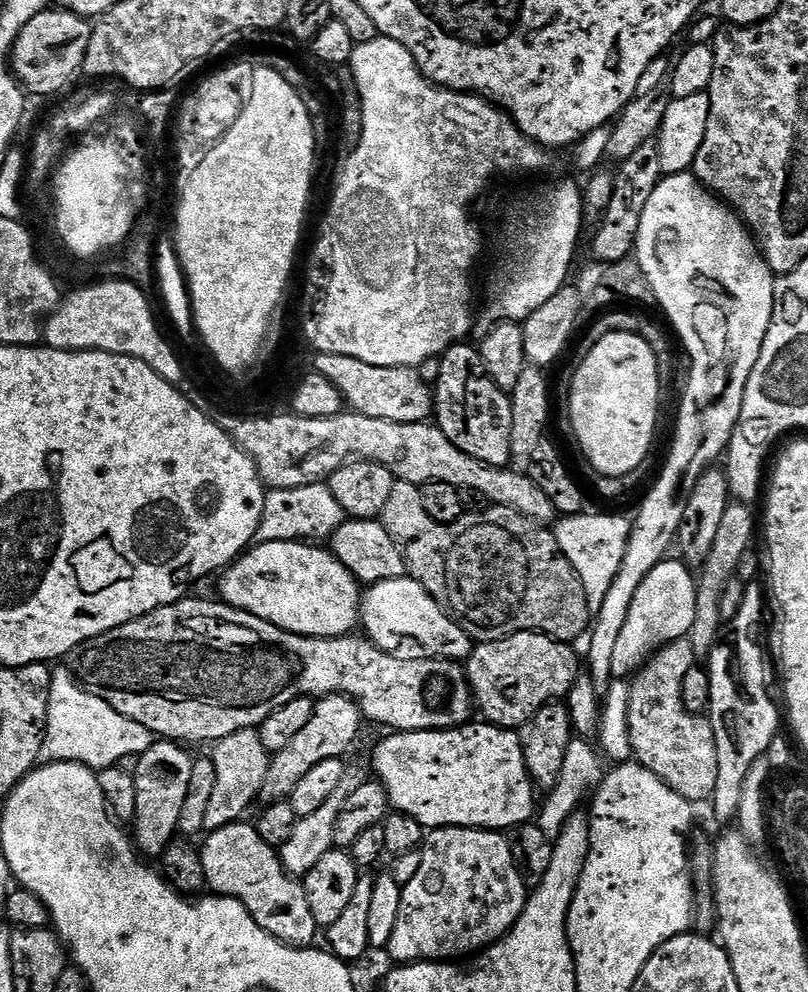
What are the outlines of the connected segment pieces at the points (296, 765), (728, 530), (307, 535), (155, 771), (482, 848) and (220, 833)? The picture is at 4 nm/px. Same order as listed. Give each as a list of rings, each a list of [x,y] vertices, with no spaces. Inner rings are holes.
[[[325,696],[315,701],[316,709],[306,722],[306,727],[298,733],[290,742],[290,746],[283,748],[269,759],[266,770],[266,782],[262,782],[262,790],[259,799],[265,805],[273,804],[279,800],[288,800],[291,797],[294,786],[318,766],[318,762],[338,760],[347,757],[352,743],[360,736],[360,724],[362,725],[362,713],[360,705],[351,700],[349,696]]]
[[[729,503],[722,522],[719,523],[714,544],[710,547],[703,567],[699,569],[696,585],[696,617],[692,623],[692,629],[688,631],[686,637],[697,657],[707,657],[721,639],[721,637],[719,638],[720,627],[725,623],[722,618],[722,590],[726,590],[726,586],[731,580],[737,579],[742,554],[748,548],[753,547],[752,535],[758,532],[758,520],[757,517],[756,520],[752,517],[751,510],[752,508],[747,503]]]
[[[327,483],[307,484],[297,488],[273,488],[265,495],[262,522],[256,531],[256,544],[266,542],[324,542],[345,522],[338,498],[328,489]]]
[[[157,739],[135,761],[136,819],[134,842],[145,857],[160,858],[180,827],[182,806],[186,802],[186,790],[190,790],[190,774],[194,774],[194,756],[183,743]]]
[[[438,828],[427,833],[419,856],[416,873],[405,879],[400,889],[402,906],[398,906],[398,922],[394,922],[394,934],[390,934],[386,949],[397,965],[456,962],[471,957],[497,944],[518,922],[530,888],[514,862],[507,835],[487,828]]]
[[[237,822],[227,824],[218,830],[208,832],[206,838],[208,841],[202,844],[201,860],[202,866],[208,874],[214,872],[236,872],[228,880],[227,895],[235,896],[246,906],[246,910],[266,930],[275,938],[284,944],[290,944],[294,948],[302,948],[313,943],[312,939],[318,935],[318,929],[314,922],[314,914],[310,914],[310,902],[306,902],[306,890],[303,883],[297,877],[289,876],[280,861],[280,854],[277,849],[272,848],[264,839],[262,834],[258,834],[255,823]]]

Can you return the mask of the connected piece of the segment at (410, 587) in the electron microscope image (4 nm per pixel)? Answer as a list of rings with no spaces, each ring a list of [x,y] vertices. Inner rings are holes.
[[[414,579],[379,580],[371,585],[363,593],[360,614],[367,639],[384,652],[399,653],[404,644],[410,660],[435,658],[464,662],[472,655],[474,641],[465,625],[453,619],[444,605]]]

